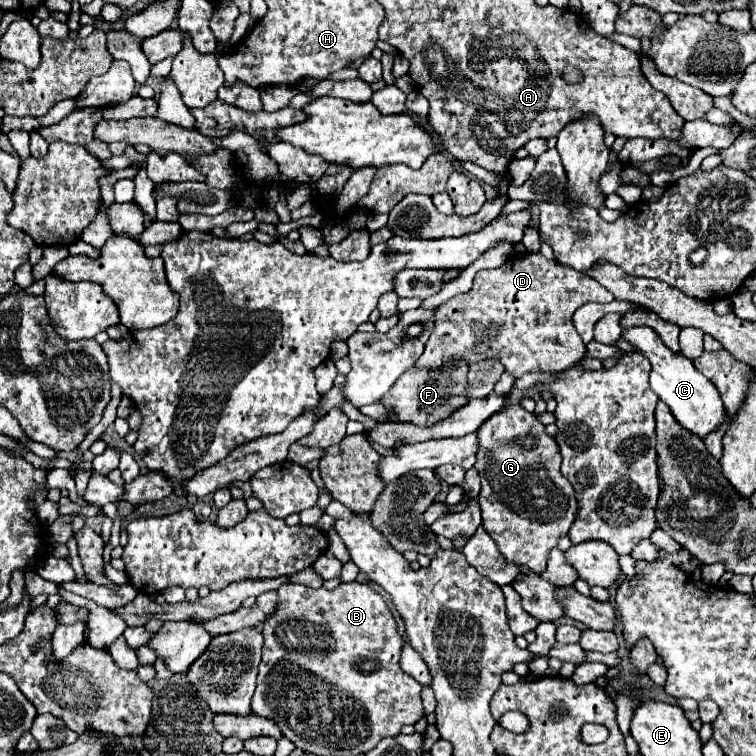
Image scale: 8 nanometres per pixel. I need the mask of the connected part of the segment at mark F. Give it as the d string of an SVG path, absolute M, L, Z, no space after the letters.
M445 365L441 369L407 369L393 389L381 397L381 405L389 411L389 421L401 421L401 423L413 423L413 425L435 425L437 421L443 421L449 417L449 413L455 413L469 401L467 395L467 373L469 365Z

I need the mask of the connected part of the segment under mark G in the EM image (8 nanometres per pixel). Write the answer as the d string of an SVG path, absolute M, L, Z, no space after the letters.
M511 389L505 411L481 425L475 467L481 475L479 505L485 531L509 561L543 573L549 551L557 547L575 521L577 499L573 485L559 471L561 453L555 437L547 435L545 425L521 407L521 399L531 393L535 389Z

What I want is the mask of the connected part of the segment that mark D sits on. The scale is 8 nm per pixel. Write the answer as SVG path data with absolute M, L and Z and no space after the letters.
M541 253L515 257L503 263L497 269L479 271L475 275L475 285L469 293L457 295L437 307L435 311L435 329L427 341L425 353L417 359L417 367L441 367L451 359L465 359L467 363L483 361L483 359L499 359L507 373L515 379L523 377L525 373L537 373L537 371L563 371L571 367L573 363L581 361L585 357L585 343L581 341L577 329L573 327L573 313L589 303L611 303L615 297L599 285L595 279L587 277L581 271L575 271L571 267L565 267L561 263L545 259Z

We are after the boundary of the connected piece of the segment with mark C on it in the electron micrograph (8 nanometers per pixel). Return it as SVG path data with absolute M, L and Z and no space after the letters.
M633 327L633 329L625 329L623 337L635 345L635 349L639 353L643 353L649 363L651 363L651 389L657 393L659 399L663 399L673 417L677 419L677 423L681 427L685 427L689 433L705 439L705 435L713 433L715 429L719 429L727 415L725 415L725 405L719 397L719 391L713 387L713 383L709 379L705 379L695 365L683 357L683 355L675 355L673 351L669 351L663 341L659 339L659 335L649 329L649 327Z

